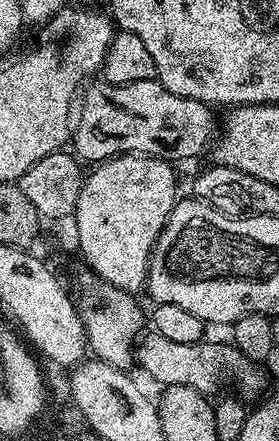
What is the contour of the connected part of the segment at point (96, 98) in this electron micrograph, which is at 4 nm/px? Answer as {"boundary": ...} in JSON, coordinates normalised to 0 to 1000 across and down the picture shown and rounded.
{"boundary":[[[563,179],[487,184],[459,193],[337,186],[319,190],[326,197],[294,224],[294,254],[283,261],[276,254],[272,277],[258,288],[258,342],[283,363],[348,374],[376,361],[409,358],[412,351],[538,351],[548,361],[627,365],[624,361],[695,361],[735,342],[742,349],[774,306],[767,261],[753,254],[763,249],[742,236],[699,224],[663,224],[631,211],[602,211],[602,202],[588,202],[588,193]]]}

